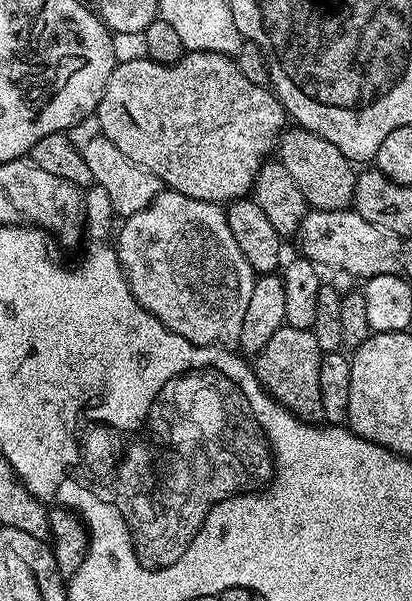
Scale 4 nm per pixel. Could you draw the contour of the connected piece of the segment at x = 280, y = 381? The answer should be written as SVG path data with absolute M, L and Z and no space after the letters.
M286 325L275 332L271 341L267 341L267 345L263 345L263 349L255 357L257 379L265 392L304 423L320 424L325 418L323 396L319 393L319 365L322 354L319 341L315 341L312 331Z

